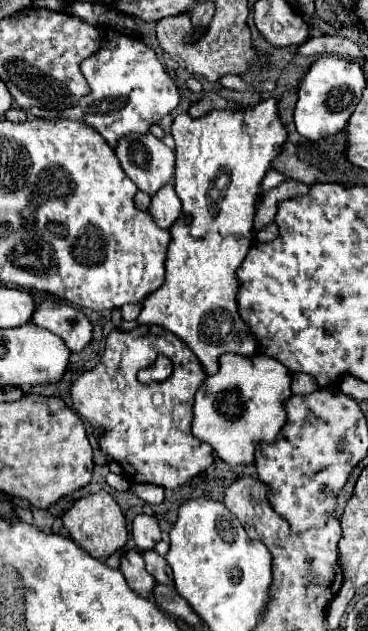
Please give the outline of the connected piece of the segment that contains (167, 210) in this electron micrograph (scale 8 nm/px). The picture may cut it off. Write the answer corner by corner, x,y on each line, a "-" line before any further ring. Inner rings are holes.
164,185
154,197
152,197
152,203
150,203
150,209
148,213
152,215
152,219
156,221
158,227
162,229
170,229
180,213
182,213
182,205
180,205
180,199
174,191
172,185

